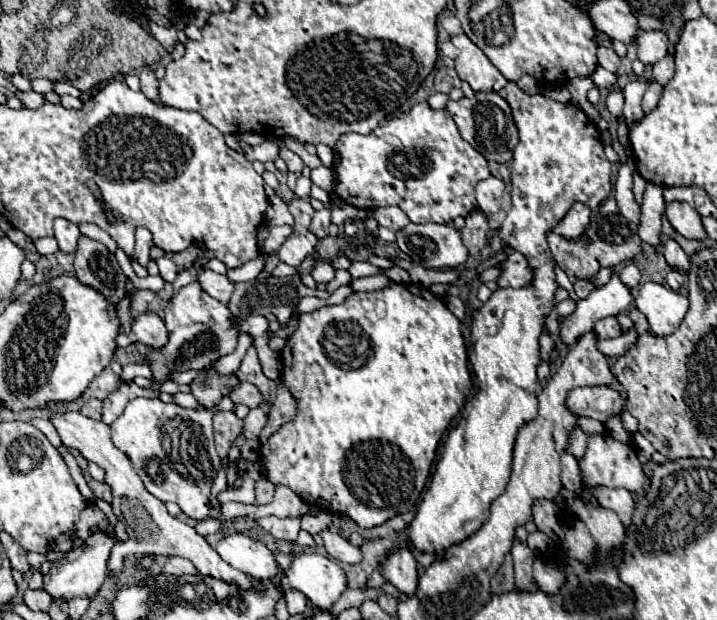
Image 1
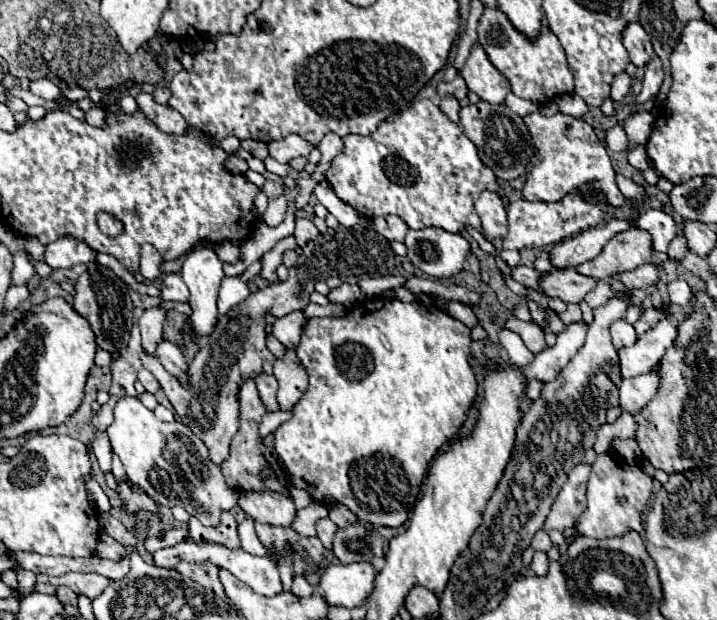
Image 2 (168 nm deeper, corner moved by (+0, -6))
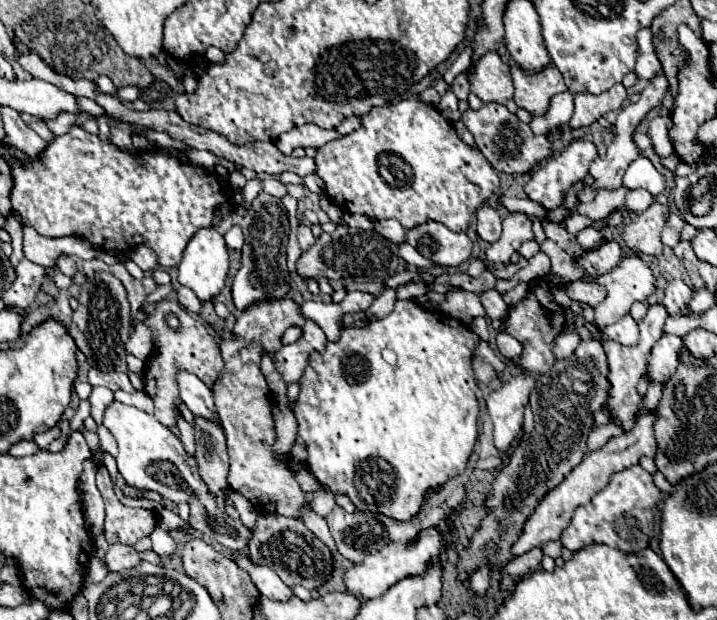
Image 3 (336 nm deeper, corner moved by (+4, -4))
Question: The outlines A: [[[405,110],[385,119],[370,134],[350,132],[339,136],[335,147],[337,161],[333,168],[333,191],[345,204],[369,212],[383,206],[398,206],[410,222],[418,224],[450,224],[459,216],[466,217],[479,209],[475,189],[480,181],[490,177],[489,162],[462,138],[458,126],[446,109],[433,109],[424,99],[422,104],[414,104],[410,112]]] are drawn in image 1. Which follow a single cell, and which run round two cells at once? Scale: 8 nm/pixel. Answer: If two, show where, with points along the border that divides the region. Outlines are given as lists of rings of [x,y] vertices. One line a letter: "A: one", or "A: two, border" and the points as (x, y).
A: one

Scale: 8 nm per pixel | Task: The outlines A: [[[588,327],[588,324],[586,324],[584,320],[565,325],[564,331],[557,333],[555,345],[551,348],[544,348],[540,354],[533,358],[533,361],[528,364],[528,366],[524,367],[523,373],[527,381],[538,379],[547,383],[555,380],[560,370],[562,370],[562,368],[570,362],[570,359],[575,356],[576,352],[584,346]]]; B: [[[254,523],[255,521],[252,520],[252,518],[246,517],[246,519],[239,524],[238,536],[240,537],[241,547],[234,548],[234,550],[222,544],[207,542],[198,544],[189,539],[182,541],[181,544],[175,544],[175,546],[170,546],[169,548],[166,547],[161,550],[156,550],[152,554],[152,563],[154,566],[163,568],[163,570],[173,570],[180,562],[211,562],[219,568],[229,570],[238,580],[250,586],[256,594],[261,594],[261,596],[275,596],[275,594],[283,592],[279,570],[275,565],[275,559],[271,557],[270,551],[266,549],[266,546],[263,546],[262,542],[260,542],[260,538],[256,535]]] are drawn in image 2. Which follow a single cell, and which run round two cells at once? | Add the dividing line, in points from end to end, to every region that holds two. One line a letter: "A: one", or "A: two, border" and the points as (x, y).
A: one
B: two, border (240, 547), (254, 555), (270, 557), (274, 561)

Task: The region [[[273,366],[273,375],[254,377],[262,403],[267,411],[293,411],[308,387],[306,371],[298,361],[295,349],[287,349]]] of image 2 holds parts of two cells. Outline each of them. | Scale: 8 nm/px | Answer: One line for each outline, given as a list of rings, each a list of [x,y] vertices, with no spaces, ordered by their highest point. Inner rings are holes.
[[[295,349],[286,350],[274,362],[274,374],[278,382],[277,402],[282,412],[293,411],[299,399],[303,398],[308,387],[308,376],[302,368]]]
[[[259,375],[254,377],[254,383],[267,411],[279,410],[277,402],[278,382],[273,375]]]

